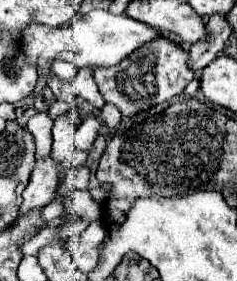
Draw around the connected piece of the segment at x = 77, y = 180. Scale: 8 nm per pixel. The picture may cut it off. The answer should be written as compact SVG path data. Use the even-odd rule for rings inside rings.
M79 165L79 167L69 167L65 171L65 177L63 177L63 183L57 191L57 197L59 199L65 199L65 193L71 191L71 189L85 189L87 183L89 183L89 167L87 165Z

